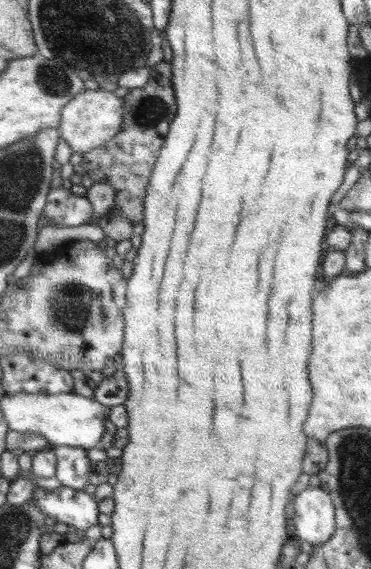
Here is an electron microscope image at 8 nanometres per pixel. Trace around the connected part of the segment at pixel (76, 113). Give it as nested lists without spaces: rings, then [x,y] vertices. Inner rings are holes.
[[[102,89],[85,90],[69,100],[69,103],[63,107],[57,128],[60,137],[67,142],[73,153],[82,155],[105,146],[107,141],[114,139],[120,132],[122,109],[123,99],[114,92]]]

